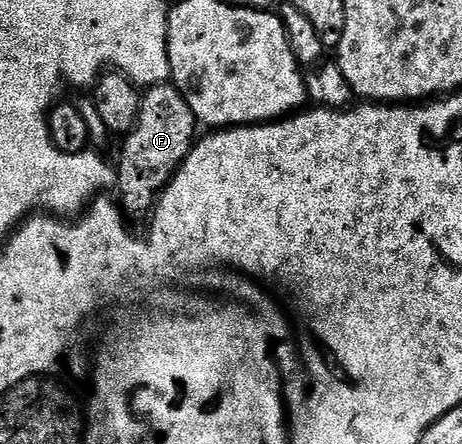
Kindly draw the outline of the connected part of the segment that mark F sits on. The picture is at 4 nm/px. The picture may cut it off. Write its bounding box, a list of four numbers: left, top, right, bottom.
[116,84,198,217]

